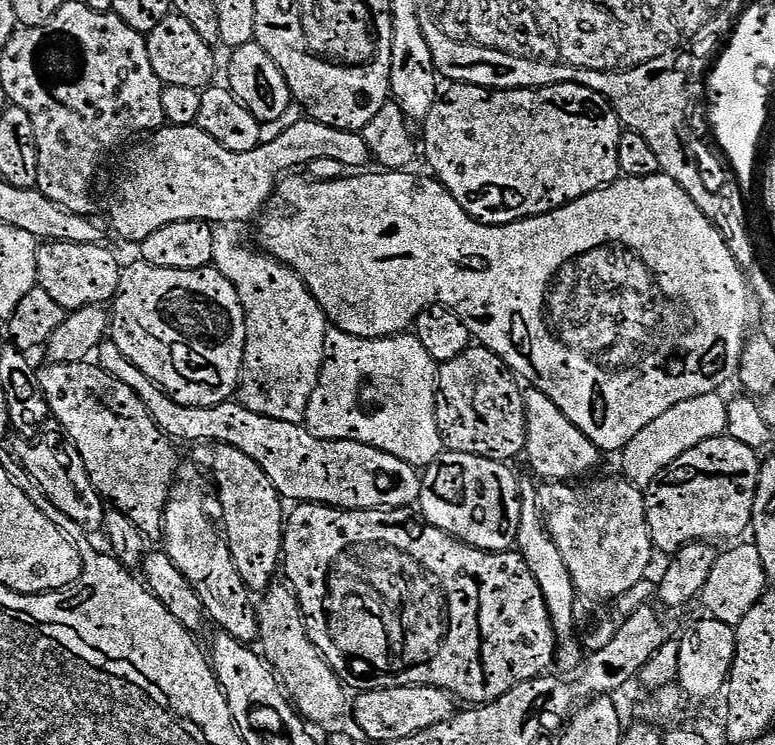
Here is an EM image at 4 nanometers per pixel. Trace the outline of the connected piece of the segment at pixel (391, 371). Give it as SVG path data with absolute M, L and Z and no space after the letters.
M401 334L390 336L383 340L361 340L355 345L357 348L344 360L344 373L336 384L336 393L331 393L330 399L322 409L324 417L320 420L318 435L321 440L349 440L350 442L362 442L366 446L374 446L386 454L394 454L394 458L402 458L406 463L415 465L416 460L424 460L428 456L428 440L441 435L437 419L438 409L438 361L428 352L426 346L416 334Z

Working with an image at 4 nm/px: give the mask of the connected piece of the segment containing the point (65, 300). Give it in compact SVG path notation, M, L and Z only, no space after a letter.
M53 241L37 251L37 281L53 304L74 313L81 308L107 305L106 302L111 303L119 295L124 270L115 254L104 247L102 244Z

